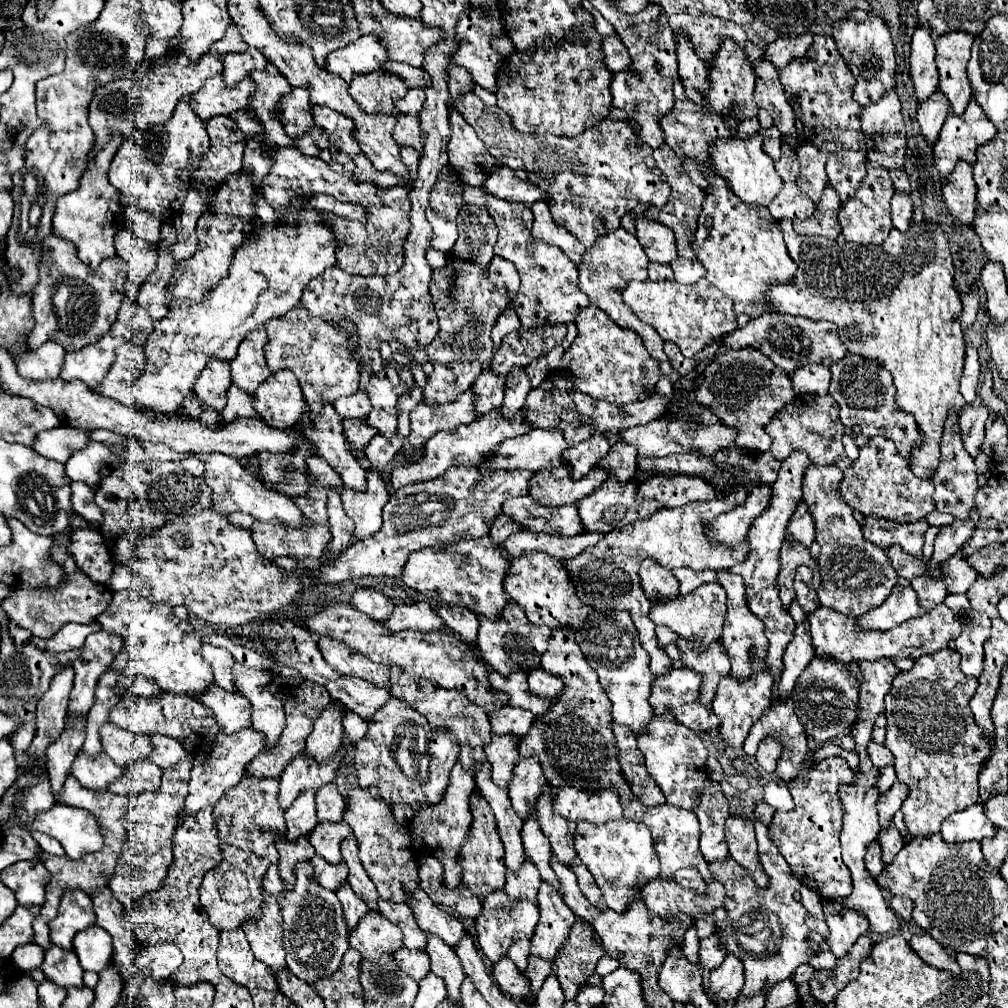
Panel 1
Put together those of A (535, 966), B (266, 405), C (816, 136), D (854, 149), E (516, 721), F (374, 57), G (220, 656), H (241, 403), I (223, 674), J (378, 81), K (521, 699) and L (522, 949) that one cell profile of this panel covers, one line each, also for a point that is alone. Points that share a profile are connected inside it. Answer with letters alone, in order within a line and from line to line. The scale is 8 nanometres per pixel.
A
B
C D
E
F
G I
H
J
K
L

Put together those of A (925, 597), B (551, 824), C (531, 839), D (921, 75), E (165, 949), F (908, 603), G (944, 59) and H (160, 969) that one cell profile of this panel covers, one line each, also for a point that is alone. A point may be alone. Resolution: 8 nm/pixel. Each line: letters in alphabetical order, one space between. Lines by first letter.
A
B
C
D
E H
F
G

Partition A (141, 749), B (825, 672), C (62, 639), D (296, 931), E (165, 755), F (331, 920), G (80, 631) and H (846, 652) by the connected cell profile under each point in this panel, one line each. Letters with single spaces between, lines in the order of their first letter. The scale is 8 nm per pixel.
A
B
C G
D F
E
H

